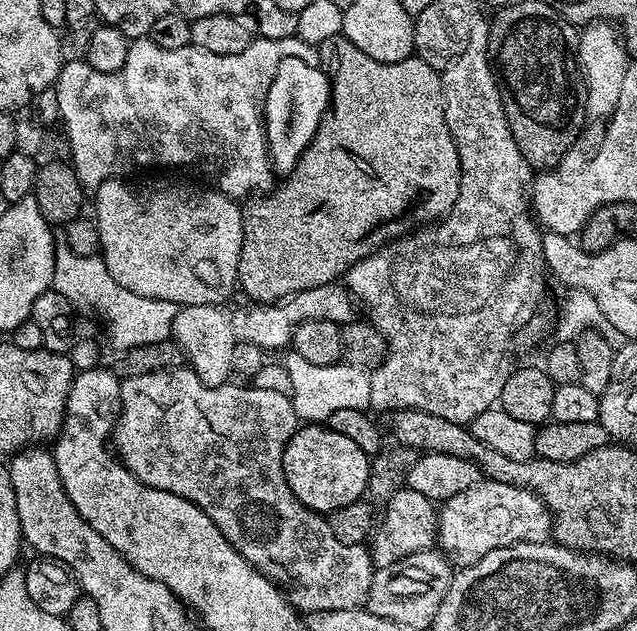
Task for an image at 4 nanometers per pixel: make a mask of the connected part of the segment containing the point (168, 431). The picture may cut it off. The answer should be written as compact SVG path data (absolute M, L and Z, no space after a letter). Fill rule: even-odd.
M189 368L152 371L144 375L127 377L122 383L122 415L118 417L112 435L117 457L122 465L129 468L144 484L148 484L152 488L160 488L164 492L172 492L199 506L216 524L216 528L220 528L220 532L226 537L228 544L232 544L232 548L236 548L236 552L240 552L240 556L244 556L266 578L271 578L273 582L277 582L283 587L289 588L291 586L294 589L295 595L293 594L293 597L299 607L307 606L307 611L310 612L359 609L365 603L366 597L369 596L370 581L376 569L370 560L369 549L365 545L340 544L340 540L336 540L336 536L332 536L329 521L315 510L308 509L300 500L296 500L296 496L292 492L292 488L288 488L288 480L284 476L284 468L282 467L284 448L300 425L298 412L294 408L291 395L268 392L264 388L256 388L252 384L246 385L247 387L234 385L205 386L200 380L200 376L196 376L196 372Z

